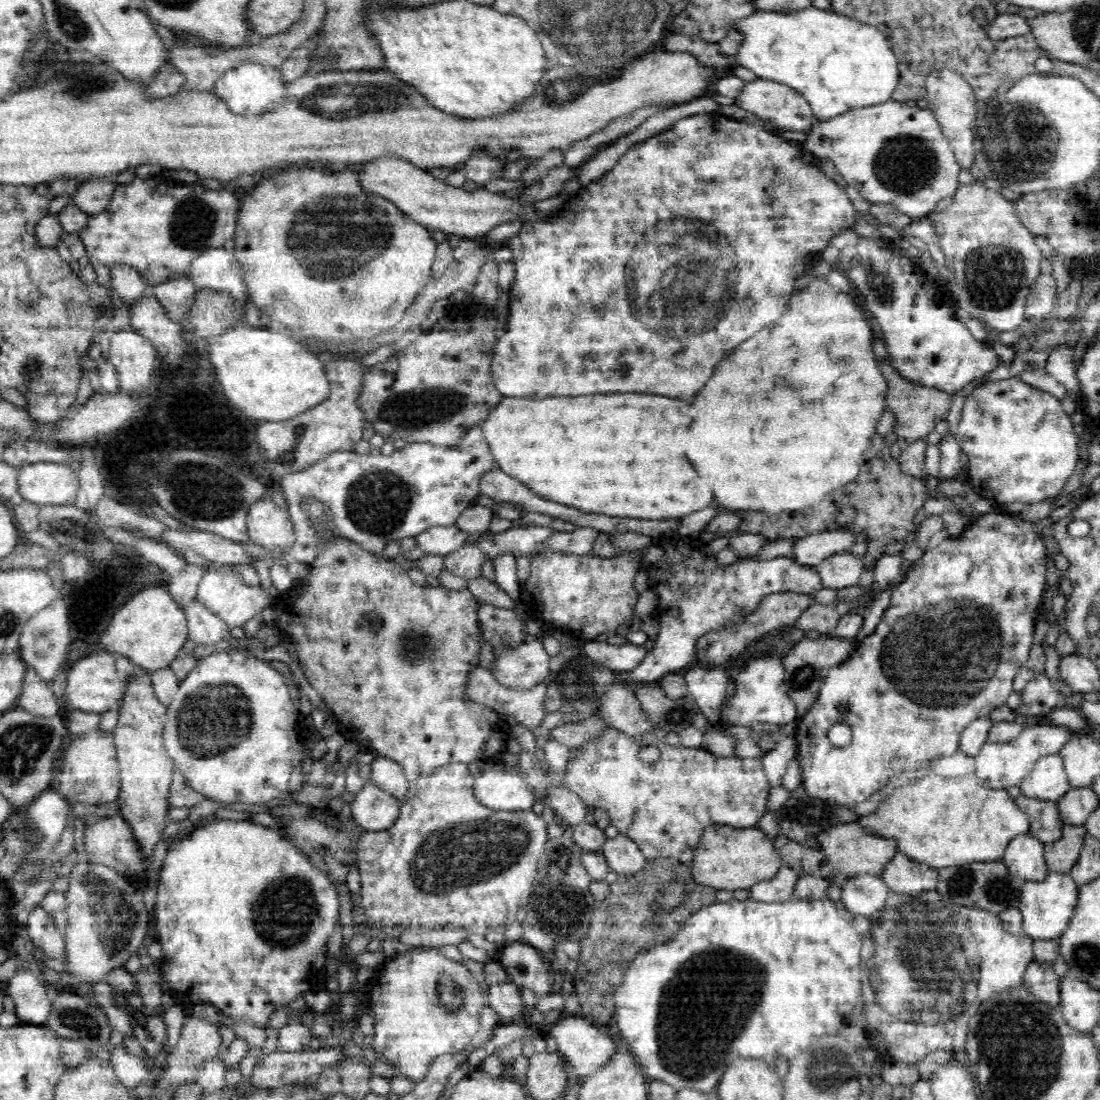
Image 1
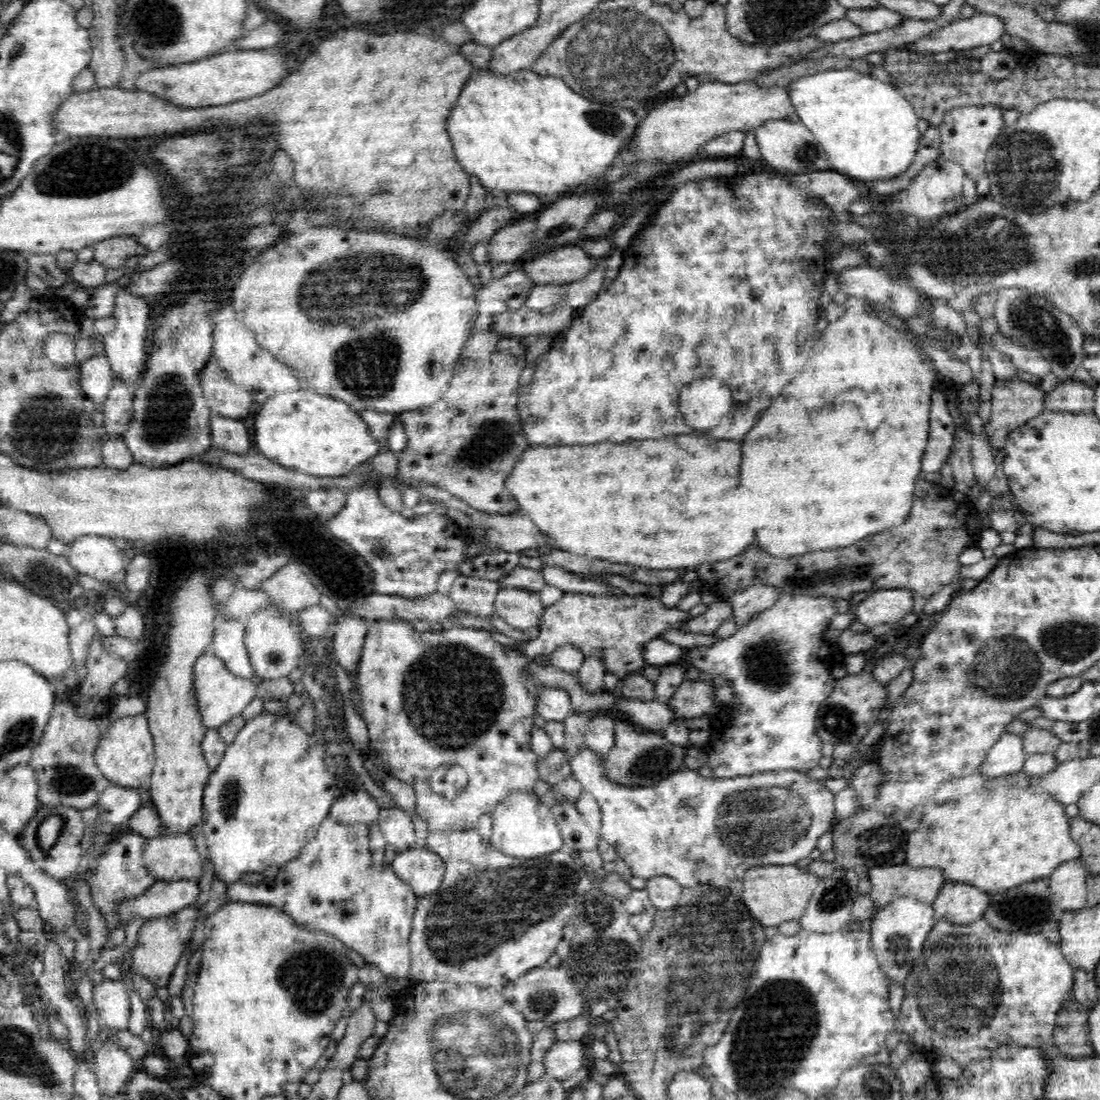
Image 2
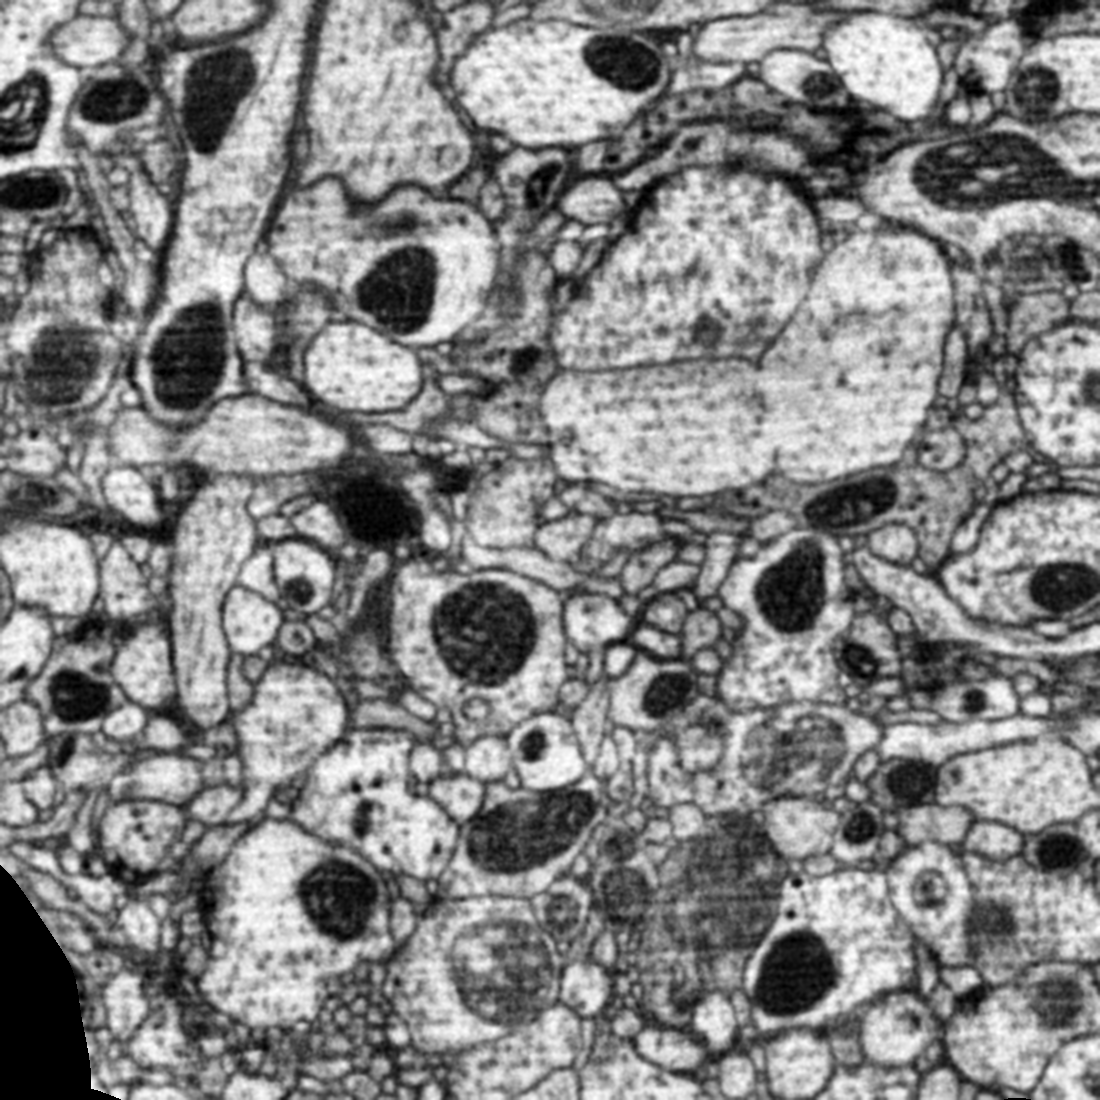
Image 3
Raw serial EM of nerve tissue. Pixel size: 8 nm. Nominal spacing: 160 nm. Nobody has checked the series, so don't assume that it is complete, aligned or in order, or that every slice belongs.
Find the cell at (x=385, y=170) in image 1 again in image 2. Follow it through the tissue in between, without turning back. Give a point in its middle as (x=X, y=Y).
(x=566, y=265)

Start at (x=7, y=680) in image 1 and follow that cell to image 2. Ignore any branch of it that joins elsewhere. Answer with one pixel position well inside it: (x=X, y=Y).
(x=14, y=799)

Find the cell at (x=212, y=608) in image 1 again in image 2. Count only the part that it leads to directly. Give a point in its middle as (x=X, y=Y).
(x=274, y=651)

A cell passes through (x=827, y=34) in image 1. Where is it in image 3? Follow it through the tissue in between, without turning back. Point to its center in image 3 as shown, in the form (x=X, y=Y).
(x=883, y=58)

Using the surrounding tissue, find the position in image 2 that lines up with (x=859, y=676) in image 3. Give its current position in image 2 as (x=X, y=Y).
(x=843, y=738)

